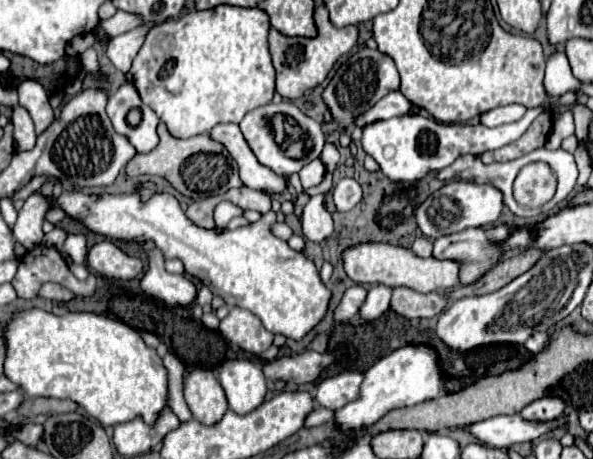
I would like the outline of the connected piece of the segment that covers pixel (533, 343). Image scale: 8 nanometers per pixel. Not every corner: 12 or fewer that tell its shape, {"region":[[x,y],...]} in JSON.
{"region":[[535,334],[525,342],[525,348],[539,354],[549,344],[549,334]]}

